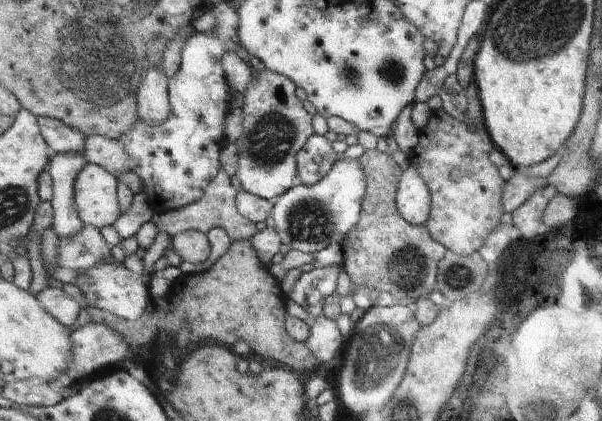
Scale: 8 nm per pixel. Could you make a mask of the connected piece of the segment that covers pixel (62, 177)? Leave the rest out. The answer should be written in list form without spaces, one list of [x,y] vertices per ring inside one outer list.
[[[52,153],[48,171],[53,178],[53,229],[59,239],[72,240],[85,229],[75,201],[75,182],[87,164],[84,154]]]

